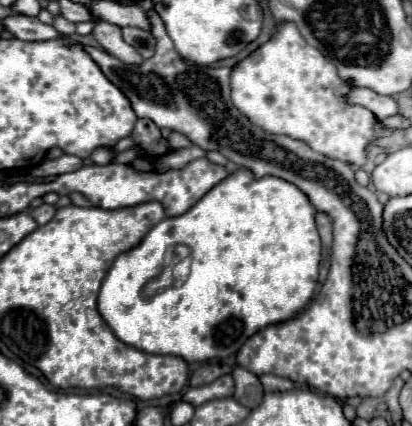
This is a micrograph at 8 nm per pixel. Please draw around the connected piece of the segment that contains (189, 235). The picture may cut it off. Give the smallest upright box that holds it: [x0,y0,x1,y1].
[97,168,321,362]

